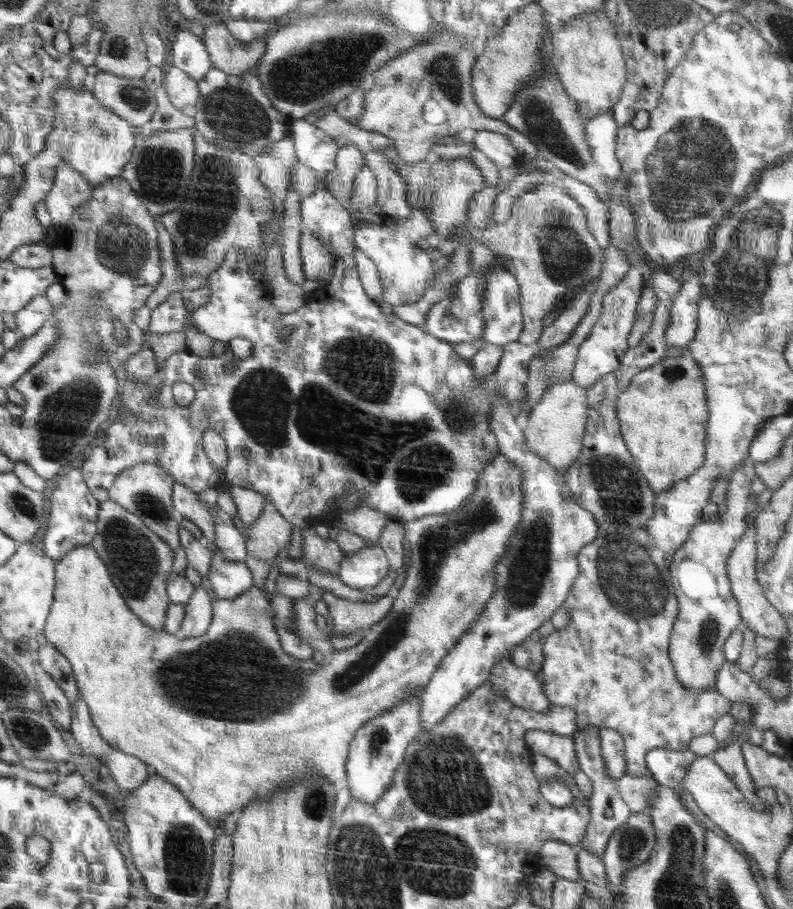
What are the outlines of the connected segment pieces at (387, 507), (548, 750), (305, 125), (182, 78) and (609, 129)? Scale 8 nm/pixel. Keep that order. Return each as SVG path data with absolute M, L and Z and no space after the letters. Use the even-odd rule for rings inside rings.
M322 182L322 184L321 184L321 188L318 188L318 189L316 189L316 190L315 190L315 191L314 191L314 192L313 192L313 193L312 193L312 194L311 194L311 195L310 195L310 196L309 196L309 197L308 197L308 198L304 198L304 199L302 199L302 200L301 200L301 222L302 222L302 226L303 226L303 229L304 229L304 231L306 231L306 232L308 232L308 233L310 233L310 234L312 234L312 235L314 235L314 236L315 236L315 237L316 237L316 238L318 238L318 240L322 240L322 241L326 241L326 242L327 242L327 243L330 243L330 244L331 244L331 248L332 248L332 254L333 254L333 256L334 256L334 257L335 257L335 264L334 264L334 271L333 271L333 276L332 276L332 278L330 278L330 280L329 280L329 281L328 281L328 282L326 282L326 283L325 283L325 284L323 284L323 285L322 285L322 287L321 287L321 288L320 288L320 289L319 289L319 290L318 290L318 291L317 291L317 292L316 292L316 293L315 293L315 294L312 294L312 295L308 295L308 300L306 300L306 301L305 301L305 303L304 303L304 304L303 304L303 305L302 305L302 306L301 306L301 307L300 307L300 308L297 308L297 309L296 309L296 310L295 310L295 311L292 311L292 312L289 312L289 313L288 313L288 314L282 314L282 313L278 313L278 312L277 312L277 308L276 308L276 307L275 307L275 306L274 306L274 305L273 305L273 302L272 302L272 299L271 299L271 295L270 295L270 294L269 294L269 292L268 292L268 291L267 291L267 290L266 290L266 291L262 291L262 292L261 292L261 288L260 288L260 286L259 286L259 284L258 284L258 283L255 283L255 280L254 280L254 279L253 279L253 278L252 278L252 276L250 276L250 270L251 270L251 269L252 269L252 268L248 268L248 264L247 264L247 255L246 255L246 249L244 249L244 248L242 248L242 247L231 247L231 248L230 248L230 249L229 249L229 251L228 251L228 252L227 252L227 253L226 253L226 254L225 254L225 259L224 259L224 262L222 262L222 264L221 264L221 265L220 265L220 266L219 266L219 267L218 267L218 268L217 268L217 269L215 269L215 271L214 271L214 272L211 272L211 273L210 273L210 274L209 274L209 275L208 275L208 276L206 276L206 282L207 282L207 284L208 284L208 286L209 286L209 287L210 287L210 300L209 300L209 301L208 301L208 304L205 304L205 305L204 305L204 306L200 306L200 307L198 307L198 308L193 308L193 307L191 307L191 309L190 309L190 315L189 315L189 316L188 316L188 317L187 317L187 322L186 322L186 323L185 323L185 328L188 328L188 327L194 327L194 328L195 328L195 329L200 329L200 332L203 332L203 333L204 333L204 334L206 334L206 336L210 336L210 338L213 338L213 339L214 339L214 340L215 340L215 341L216 341L216 340L220 340L220 342L223 342L223 343L225 343L225 349L224 349L224 352L223 352L223 354L222 354L222 356L213 356L213 357L210 357L210 358L204 358L204 357L200 357L200 356L198 356L198 355L197 355L197 354L196 354L196 353L193 353L193 352L192 352L192 351L190 351L190 350L184 350L184 351L178 351L178 352L176 352L176 354L173 354L173 355L172 355L172 356L170 356L170 358L169 358L169 359L168 359L168 360L166 360L166 362L165 362L165 365L164 365L164 366L163 366L163 367L162 367L162 368L161 368L161 369L160 369L160 370L158 370L158 371L157 371L157 372L156 372L156 373L154 373L154 374L153 374L153 375L152 375L152 376L151 376L151 377L150 377L150 378L147 378L147 380L143 380L143 382L139 382L139 380L137 380L137 378L133 378L133 380L131 380L131 382L126 382L126 384L125 384L125 385L124 385L124 388L123 388L123 389L124 389L124 391L123 391L123 392L122 392L122 397L121 397L121 398L120 398L120 401L121 401L121 403L120 403L120 404L119 404L119 408L118 408L118 409L117 409L117 410L116 410L116 419L115 419L115 420L114 420L114 421L113 421L113 422L111 422L111 424L110 424L110 425L108 425L108 428L107 428L107 429L106 429L106 430L105 430L105 431L104 431L104 437L103 437L103 440L102 440L102 441L100 441L100 446L98 446L98 447L96 447L96 448L94 448L94 450L92 450L92 454L90 454L90 456L89 456L89 457L88 457L88 458L87 458L87 460L86 460L86 462L85 462L85 463L84 463L84 465L83 465L83 466L82 466L82 469L80 469L80 470L82 470L82 476L83 476L83 477L84 477L84 480L85 480L85 481L86 481L86 486L87 486L87 488L88 488L88 489L89 489L89 490L90 490L90 494L92 494L92 496L94 496L94 498L96 498L96 500L98 500L98 502L99 502L99 503L102 503L102 502L104 502L104 501L106 501L106 500L109 500L109 498L110 498L110 497L109 497L109 489L110 489L110 488L111 488L111 487L112 487L112 484L113 484L113 483L114 483L114 482L115 482L115 480L116 480L116 478L117 478L117 476L118 476L118 475L119 475L119 474L120 474L120 473L121 473L121 472L122 472L122 471L126 471L126 468L132 468L132 467L134 467L134 466L136 466L136 464L140 464L140 462L146 462L146 461L148 461L148 462L150 462L150 463L153 463L153 464L156 464L156 465L159 465L159 466L160 466L160 468L162 468L162 469L163 469L163 470L166 470L166 471L168 471L168 472L169 472L169 474L170 474L170 476L172 476L172 478L173 478L173 479L174 479L174 480L175 480L175 482L179 482L179 483L180 483L180 484L183 484L183 486L186 486L186 487L187 487L187 488L188 488L188 489L190 489L190 490L192 490L192 491L193 491L193 492L196 492L196 493L197 493L197 494L198 494L198 493L202 493L202 492L203 492L203 491L206 491L206 490L209 490L209 489L210 489L210 488L213 488L213 487L219 487L219 486L222 486L222 485L223 485L223 482L224 482L224 481L228 481L228 482L229 482L229 483L232 483L232 486L240 486L240 487L241 487L241 488L244 488L244 489L249 489L249 490L252 490L252 491L255 491L255 492L258 492L258 493L259 493L259 494L262 494L262 496L264 496L264 499L265 499L265 500L266 500L266 501L267 501L267 502L270 502L270 503L272 503L272 505L274 505L274 507L276 507L276 510L277 510L277 511L278 511L278 512L279 512L279 513L280 513L280 514L281 514L281 516L282 516L282 517L284 517L284 518L285 518L285 519L286 519L286 520L287 520L287 522L289 522L289 523L290 523L290 524L293 524L293 531L292 531L292 532L291 532L291 539L290 539L290 540L289 540L289 542L290 542L290 546L288 546L288 558L289 558L289 560L290 560L290 561L294 561L294 562L296 562L296 563L299 563L299 561L298 561L298 559L300 559L300 556L303 556L303 544L302 544L302 542L303 542L303 532L302 532L302 531L301 531L301 528L303 528L303 525L304 525L304 524L305 524L305 520L307 520L307 518L314 518L314 519L315 519L315 518L317 518L317 517L321 517L321 516L322 516L322 514L324 514L324 511L325 511L325 510L328 510L328 509L329 509L329 508L330 508L330 506L332 506L332 503L334 503L334 501L336 501L336 499L338 499L338 497L340 497L340 495L342 495L342 493L346 493L346 491L348 491L348 493L354 493L354 495L358 495L358 499L360 499L360 501L362 501L362 507L370 507L370 508L373 508L373 509L374 509L374 510L379 510L379 511L380 511L380 512L383 512L383 513L384 513L384 514L387 514L387 515L388 515L388 516L396 516L396 517L399 517L399 518L400 518L400 519L402 519L402 520L403 520L403 521L408 521L408 520L416 520L416 519L417 519L417 518L420 518L420 517L422 517L422 516L426 516L426 515L438 515L438 514L448 514L448 513L449 513L449 512L454 512L454 511L455 511L455 510L458 510L458 509L459 509L459 508L460 508L460 507L461 507L461 506L462 506L462 505L464 505L464 501L466 501L466 499L468 499L468 497L470 497L470 495L472 495L472 493L474 493L474 490L475 490L475 482L476 482L476 481L477 481L477 478L478 478L478 475L479 475L479 474L480 474L480 473L482 473L482 470L484 470L484 469L486 469L486 465L488 465L488 461L492 461L492 459L494 459L494 457L496 457L496 456L498 456L498 455L500 455L500 448L498 448L498 444L496 444L496 438L494 438L494 436L492 436L492 434L490 434L490 428L488 428L488 422L489 422L489 414L490 414L490 413L491 413L491 410L492 410L492 407L493 407L493 402L495 402L495 400L497 400L497 398L503 398L503 399L504 399L504 400L507 400L507 401L508 401L508 402L509 402L509 404L510 404L510 406L512 406L512 407L513 407L513 410L514 410L514 412L515 412L515 413L516 413L516 415L517 415L517 414L519 414L519 413L520 413L520 406L521 406L521 398L525 398L525 396L526 396L526 395L527 395L527 390L526 390L526 389L525 389L525 384L526 384L526 381L527 381L527 380L528 380L528 377L529 377L529 376L528 376L528 373L529 373L529 364L530 364L530 361L531 361L531 360L532 360L532 359L533 359L533 358L534 358L534 357L535 357L535 351L536 351L536 347L535 347L535 346L528 346L528 345L527 345L527 344L522 344L522 343L520 343L520 342L518 342L518 337L519 337L519 336L520 336L520 333L521 333L521 332L522 332L522 329L523 329L523 313L522 313L522 312L521 312L521 304L520 304L520 303L519 303L519 284L518 284L518 283L517 283L517 280L516 280L516 277L515 277L515 276L514 276L514 275L513 275L513 274L512 274L512 273L511 273L511 272L508 272L508 271L505 271L505 270L504 270L504 269L498 269L498 270L497 270L497 271L494 271L494 272L493 272L493 275L488 275L488 276L487 276L487 277L486 277L486 278L485 278L485 291L484 291L484 292L483 292L483 294L484 294L484 295L482 295L482 296L481 296L481 311L482 311L482 316L485 316L485 323L484 323L484 324L483 324L483 337L484 337L484 338L485 338L485 340L486 340L486 341L487 341L487 342L490 342L490 343L492 343L492 344L495 344L495 345L498 345L498 346L503 346L503 347L504 347L504 354L503 354L503 355L502 355L502 358L501 358L501 362L500 362L500 363L498 363L498 366L497 366L497 369L496 369L496 370L495 370L495 371L494 371L494 372L493 372L493 373L492 373L492 374L491 374L491 375L488 375L488 376L487 376L487 377L484 377L484 378L481 378L481 379L479 379L479 378L478 378L478 377L477 377L477 376L476 376L476 375L475 375L475 372L474 372L474 369L473 369L473 368L472 368L472 365L471 365L471 364L470 364L470 362L469 362L469 361L467 361L467 360L466 360L466 359L462 359L462 357L461 357L461 356L460 356L460 355L458 355L458 354L456 354L456 352L455 352L455 350L454 350L454 349L453 349L453 345L452 345L452 344L451 344L451 343L446 343L446 342L445 342L445 341L440 341L440 340L439 340L439 339L434 339L434 338L431 338L431 337L429 337L429 336L428 336L428 335L427 335L427 334L424 334L424 332L423 332L423 331L422 331L422 330L421 330L421 328L419 328L419 327L416 327L416 326L415 326L415 324L410 324L410 323L406 323L406 322L404 322L404 321L403 321L403 320L402 320L402 319L398 319L398 318L397 318L397 317L396 317L396 316L395 316L395 315L385 315L385 314L384 314L384 313L381 313L381 310L380 310L380 305L379 305L379 304L378 304L378 303L376 303L376 302L374 302L374 301L372 301L372 300L370 300L370 298L369 298L369 296L368 296L368 295L367 295L367 294L366 294L366 293L365 293L365 290L364 290L364 289L363 289L363 286L362 286L362 285L361 285L361 282L360 282L360 279L359 279L359 274L358 274L358 269L357 269L357 264L356 264L356 263L355 263L355 260L354 260L354 259L353 259L353 244L354 244L354 242L356 242L356 243L357 243L357 245L358 245L358 248L360 248L360 250L362 250L362 252L364 252L364 254L366 254L366 256L368 256L368 258L369 258L369 259L370 259L370 260L371 260L371 261L372 261L372 262L373 262L373 263L374 263L374 264L375 264L375 265L376 265L376 268L377 268L377 271L378 271L378 272L379 272L379 277L380 277L380 282L381 282L381 283L382 283L382 286L383 286L383 298L384 298L384 300L385 300L385 301L386 301L386 302L387 302L387 303L390 303L390 304L391 304L391 305L392 305L392 306L394 306L394 305L399 305L399 304L410 304L410 303L413 303L413 302L416 302L416 301L417 301L417 300L420 300L420 299L421 299L421 298L422 298L422 295L423 295L423 294L424 294L424 293L425 293L425 290L426 290L426 289L427 289L427 288L428 288L428 286L429 286L429 285L430 285L430 284L431 284L431 282L434 282L434 279L435 279L435 278L434 278L434 276L435 276L435 274L438 274L438 273L439 273L439 272L444 272L444 271L445 271L445 270L446 270L446 269L447 269L447 268L448 268L448 265L449 265L449 257L450 257L450 256L447 256L447 257L445 257L445 256L444 256L444 255L441 255L441 254L440 254L440 253L439 253L439 252L438 252L438 250L437 250L437 248L436 248L436 247L435 247L435 248L434 248L434 246L430 246L430 245L429 245L429 244L428 244L428 242L426 242L426 241L425 241L425 240L424 240L424 236L425 236L425 235L426 235L426 234L427 234L427 233L429 233L429 234L432 234L432 223L431 223L431 221L430 221L430 220L429 220L429 218L427 218L427 216L425 216L425 213L422 213L422 211L418 211L418 212L415 212L415 213L413 213L413 214L412 214L412 215L411 215L411 216L409 216L409 217L407 217L407 218L406 218L406 219L405 219L405 220L404 220L404 222L401 222L401 223L399 223L399 222L395 222L395 219L390 219L390 218L387 218L387 219L382 219L382 222L381 222L381 224L367 224L367 223L364 223L364 222L358 222L358 224L356 224L356 230L355 230L355 228L354 228L354 224L353 224L353 222L352 222L352 220L351 220L351 216L350 216L350 214L349 214L349 212L348 212L348 211L347 211L347 210L346 210L346 209L345 209L345 208L344 208L344 207L343 207L343 206L342 206L342 205L341 205L341 204L340 204L340 203L339 203L339 202L338 202L338 201L337 201L337 200L336 200L336 199L335 199L335 198L334 198L334 197L333 197L333 196L332 196L332 194L330 194L330 191L328 191L328 190L326 190L326 186L324 186L324 182ZM286 326L292 326L292 330L291 330L291 332L290 332L290 334L288 334L288 338L286 338L286 340L283 340L283 339L279 339L279 337L278 337L278 336L281 336L281 335L280 335L280 330L282 330L282 328L286 328ZM232 338L246 338L246 340L250 340L250 342L252 342L252 354L251 354L251 355L250 355L250 356L249 356L249 357L248 357L248 358L247 358L247 359L240 359L240 358L235 358L235 356L234 356L234 355L233 355L233 353L232 353L232 350L231 350L231 349L230 349L230 346L229 346L229 342L230 342L230 340L232 340ZM229 362L233 362L233 363L234 363L234 364L235 364L235 365L234 365L234 367L233 367L233 369L232 369L232 370L230 370L230 371L226 371L226 365L227 365L227 364L228 364L228 363L229 363ZM198 370L199 370L199 371L201 371L201 372L202 372L202 374L204 374L204 376L206 376L206 378L208 378L208 380L206 380L206 382L204 382L204 381L202 381L202 380L201 380L201 379L199 379L199 378L198 378L198 377L196 377L196 372L198 372ZM176 382L186 382L186 384L190 384L190 386L192 386L192 388L194 388L194 390L195 390L195 398L194 398L194 400L192 400L192 402L190 402L190 404L188 404L188 406L186 406L186 407L184 407L184 406L179 406L179 405L176 405L176 403L174 403L174 395L172 395L172 386L174 386L174 384L176 384ZM121 404L124 404L124 406L126 406L126 408L128 408L128 411L127 411L127 417L126 417L126 422L124 422L124 421L122 421L122 422L120 422L120 421L119 421L119 409L120 409L120 407L121 407ZM207 431L213 431L213 432L216 432L216 433L217 433L217 434L218 434L218 435L219 435L219 436L222 436L222 439L223 439L223 440L224 440L224 442L226 442L226 450L227 450L227 454L228 454L228 463L226 463L226 469L224 469L224 472L222 472L222 471L218 471L218 469L214 469L214 467L212 467L212 463L210 463L210 462L209 462L209 461L208 461L208 459L207 459L207 456L206 456L206 455L205 455L205 454L204 454L204 452L203 452L203 451L202 451L202 445L203 445L203 440L202 440L202 438L203 438L203 435L204 435L204 433L206 433L206 432L207 432Z
M528 729L525 732L525 743L534 755L547 756L558 764L562 770L566 770L566 774L573 778L573 782L576 783L585 797L592 796L591 780L581 771L575 751L575 742L571 735Z
M306 118L291 121L293 129L291 136L294 139L296 158L318 172L322 179L326 179L326 174L335 169L339 146L333 137L324 134Z
M165 67L163 86L170 102L184 114L194 118L198 104L198 81L188 76L181 68Z
M601 113L584 121L585 139L594 162L608 180L614 180L623 170L615 155L618 123L611 113Z

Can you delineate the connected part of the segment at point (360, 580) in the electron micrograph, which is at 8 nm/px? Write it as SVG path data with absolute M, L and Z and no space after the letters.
M369 544L345 555L339 577L351 589L367 590L376 586L387 575L389 568L383 548L379 544Z

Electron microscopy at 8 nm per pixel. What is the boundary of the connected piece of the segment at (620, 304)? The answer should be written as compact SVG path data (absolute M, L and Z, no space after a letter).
M646 259L634 264L624 278L612 290L603 295L600 316L594 324L592 332L582 342L577 352L572 381L576 382L578 386L588 389L599 378L620 366L624 353L629 349L627 340L636 318L641 291L646 286L643 274L652 268L654 265Z

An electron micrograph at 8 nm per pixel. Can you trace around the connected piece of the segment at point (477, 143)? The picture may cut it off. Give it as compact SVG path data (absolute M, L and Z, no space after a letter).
M478 130L475 131L473 142L475 148L478 148L499 168L511 167L521 160L515 146L504 134Z

